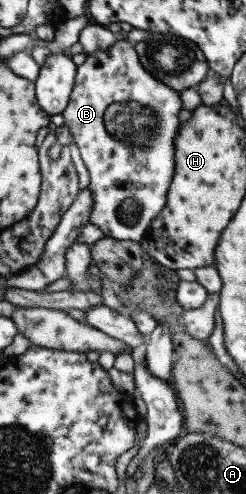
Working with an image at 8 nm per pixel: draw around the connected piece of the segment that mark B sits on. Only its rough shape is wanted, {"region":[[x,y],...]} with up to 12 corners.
{"region":[[133,43],[76,66],[61,112],[88,222],[139,243],[163,208],[179,91]]}

